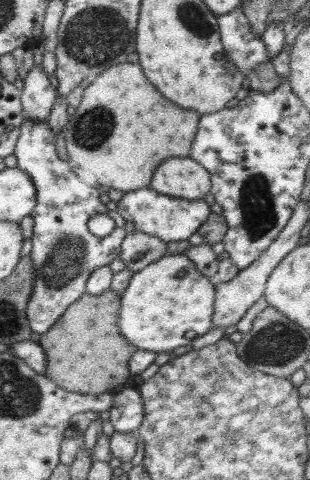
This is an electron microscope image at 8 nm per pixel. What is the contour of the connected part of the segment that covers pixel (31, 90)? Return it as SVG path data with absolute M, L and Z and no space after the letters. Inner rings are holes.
M33 65L23 80L25 87L21 91L22 116L33 120L46 119L57 98L57 89L51 85L49 76L43 72L41 65Z

